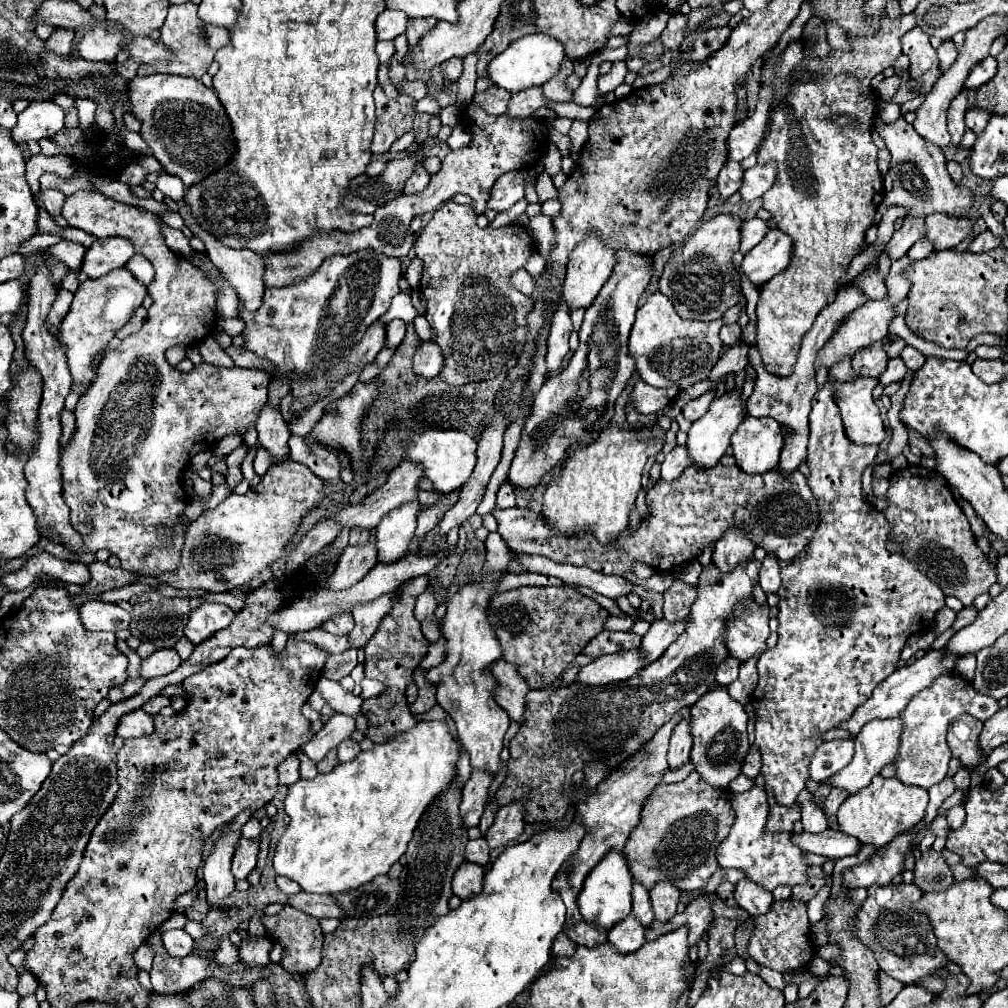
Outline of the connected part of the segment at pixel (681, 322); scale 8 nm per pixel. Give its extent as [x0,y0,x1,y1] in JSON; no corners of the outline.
[629,293,723,389]

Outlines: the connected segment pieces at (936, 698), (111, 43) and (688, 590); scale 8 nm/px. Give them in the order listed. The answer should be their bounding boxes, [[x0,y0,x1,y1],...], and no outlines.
[[895,673,999,789],[77,27,123,61],[663,581,697,621]]

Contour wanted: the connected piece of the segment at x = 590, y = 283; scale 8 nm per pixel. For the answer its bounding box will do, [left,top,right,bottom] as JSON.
[563,233,615,313]

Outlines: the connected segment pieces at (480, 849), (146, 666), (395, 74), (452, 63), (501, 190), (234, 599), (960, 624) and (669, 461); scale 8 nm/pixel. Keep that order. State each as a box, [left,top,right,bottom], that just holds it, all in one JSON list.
[[465,839,489,865],[139,649,181,679],[389,57,405,85],[441,57,463,83],[487,171,525,211],[201,592,245,612],[953,605,977,629],[661,447,689,481]]

